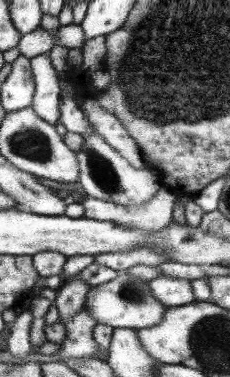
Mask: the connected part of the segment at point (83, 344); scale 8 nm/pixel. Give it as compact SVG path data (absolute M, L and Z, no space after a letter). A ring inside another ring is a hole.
M82 308L78 314L68 318L65 326L66 340L60 344L58 354L60 361L63 358L98 358L106 360L106 352L102 352L93 337L93 329L96 320L90 316L86 308Z

